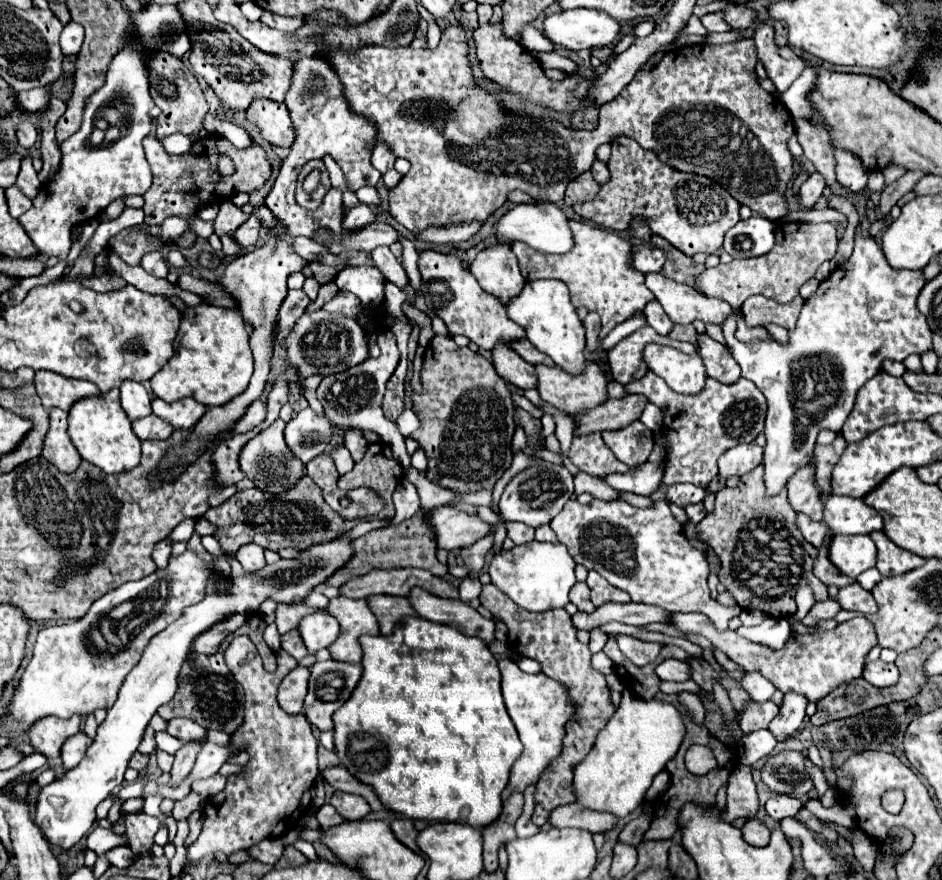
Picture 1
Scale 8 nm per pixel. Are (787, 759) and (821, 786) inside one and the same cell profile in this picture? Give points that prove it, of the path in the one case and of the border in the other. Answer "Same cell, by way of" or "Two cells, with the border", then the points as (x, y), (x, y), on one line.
Two cells, with the border (805, 758), (803, 763), (806, 772), (812, 779), (814, 789)

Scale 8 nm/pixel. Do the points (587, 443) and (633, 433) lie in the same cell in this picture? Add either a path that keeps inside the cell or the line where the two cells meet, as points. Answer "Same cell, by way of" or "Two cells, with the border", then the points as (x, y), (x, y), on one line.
Two cells, with the border (601, 433), (606, 446), (612, 450), (613, 455), (620, 462), (633, 465), (636, 468)

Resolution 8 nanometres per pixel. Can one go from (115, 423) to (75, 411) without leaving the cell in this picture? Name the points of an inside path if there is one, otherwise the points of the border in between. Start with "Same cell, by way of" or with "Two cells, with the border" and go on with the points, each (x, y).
Same cell, by way of (86, 424)

